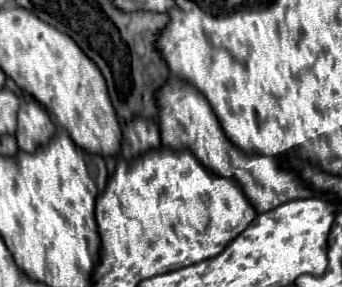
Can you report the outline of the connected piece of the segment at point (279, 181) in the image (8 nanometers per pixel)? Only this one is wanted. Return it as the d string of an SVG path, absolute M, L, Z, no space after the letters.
M168 78L162 88L156 92L156 106L158 106L158 126L160 126L160 138L162 146L190 146L194 150L194 156L214 174L222 174L224 178L236 178L240 186L244 188L246 198L256 208L256 212L268 212L276 206L296 200L296 198L308 198L312 196L312 190L302 186L298 176L288 170L280 170L278 158L268 156L248 156L242 150L238 150L224 134L218 118L212 114L212 108L208 100L186 82Z

